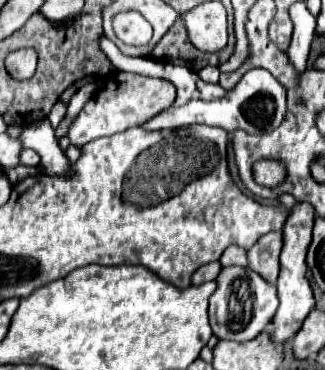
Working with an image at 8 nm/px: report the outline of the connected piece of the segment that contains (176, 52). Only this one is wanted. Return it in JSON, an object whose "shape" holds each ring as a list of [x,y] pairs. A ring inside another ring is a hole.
{"shape":[[[170,28],[164,38],[158,42],[158,46],[154,46],[154,50],[148,54],[152,60],[160,60],[160,62],[178,62],[184,66],[190,66],[190,70],[198,72],[204,66],[220,66],[224,64],[230,54],[234,54],[234,32],[232,38],[228,42],[228,46],[218,52],[218,54],[206,54],[196,50],[190,40],[186,38],[186,30],[184,28]]]}

